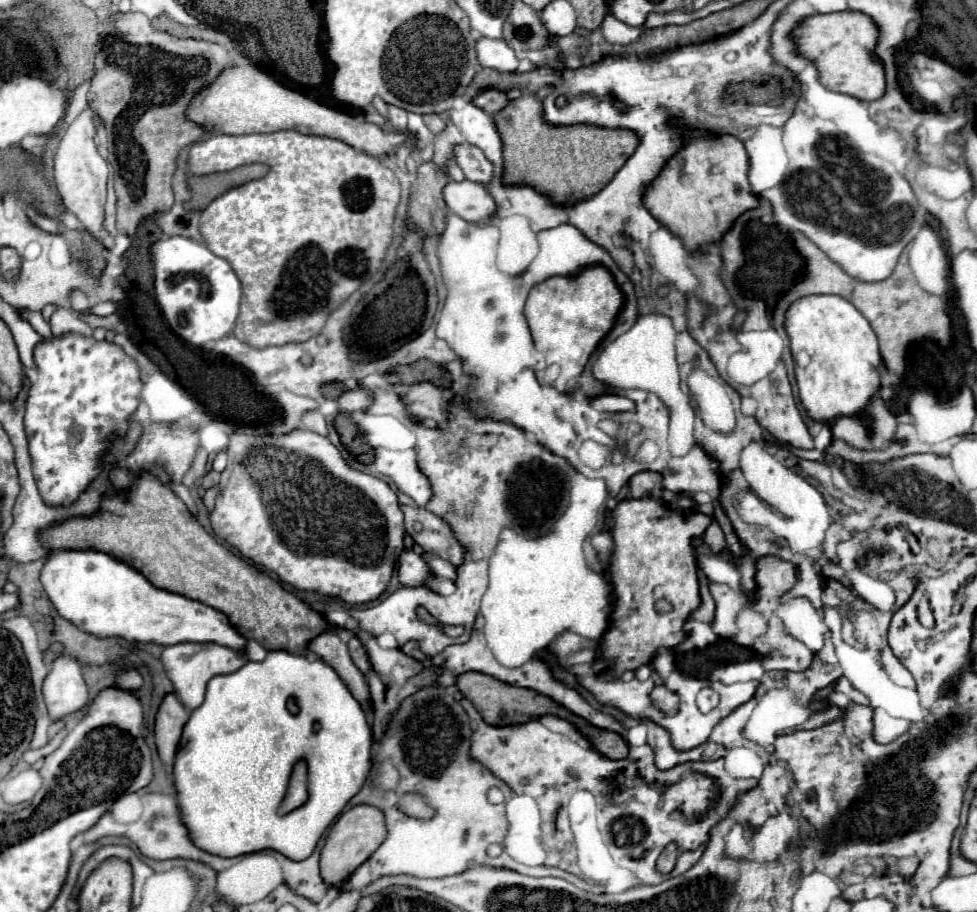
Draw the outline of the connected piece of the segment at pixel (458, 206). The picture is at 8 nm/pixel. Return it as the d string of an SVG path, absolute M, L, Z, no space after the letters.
M470 180L448 182L444 200L454 214L472 224L486 224L496 214L496 202L488 188Z

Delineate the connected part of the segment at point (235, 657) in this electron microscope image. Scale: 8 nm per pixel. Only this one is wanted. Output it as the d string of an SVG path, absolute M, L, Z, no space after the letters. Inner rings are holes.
M176 644L176 646L166 646L162 650L160 656L168 678L174 684L174 692L178 696L178 700L188 708L188 710L196 710L202 702L204 702L204 692L206 692L206 684L210 678L218 676L218 674L232 674L236 670L240 670L248 658L244 652L234 652L226 646L220 644Z

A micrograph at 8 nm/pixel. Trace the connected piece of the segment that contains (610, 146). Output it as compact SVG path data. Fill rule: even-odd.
M520 96L494 116L504 142L506 180L532 184L558 204L572 204L596 194L640 144L638 134L626 128L600 128L590 124L552 126L544 120L542 98L534 96Z

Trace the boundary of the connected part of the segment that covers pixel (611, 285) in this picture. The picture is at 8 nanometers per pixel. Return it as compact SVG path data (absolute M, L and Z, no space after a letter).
M602 264L586 266L572 276L546 278L544 282L538 282L530 290L524 306L524 316L532 332L534 346L538 352L544 354L546 366L552 364L560 366L558 378L548 386L564 394L580 390L582 384L578 382L578 376L582 374L596 346L612 330L622 306L624 306L622 290L614 282L610 270Z

